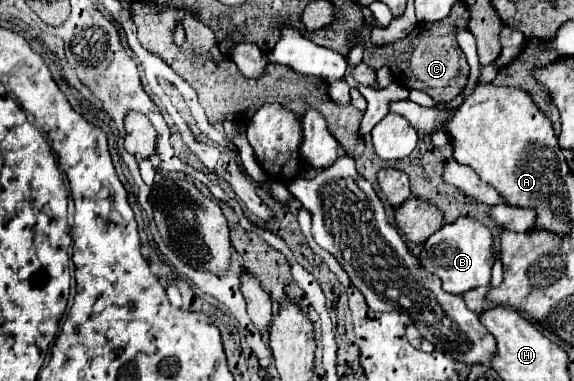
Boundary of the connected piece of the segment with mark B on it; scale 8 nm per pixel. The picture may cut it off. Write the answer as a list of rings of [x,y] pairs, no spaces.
[[[460,218],[454,224],[442,226],[436,234],[432,234],[424,242],[424,250],[420,254],[422,266],[436,266],[434,274],[442,280],[442,288],[450,294],[464,294],[478,286],[490,284],[490,272],[494,264],[492,254],[492,234],[490,230],[472,218]]]

